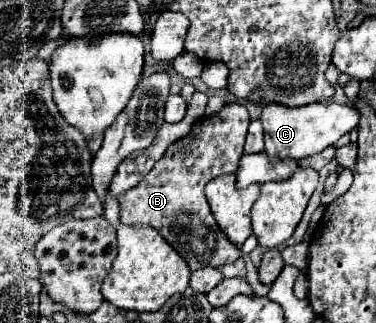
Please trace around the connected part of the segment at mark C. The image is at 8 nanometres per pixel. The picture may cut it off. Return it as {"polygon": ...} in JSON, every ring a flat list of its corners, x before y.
{"polygon":[[335,101,311,103,303,107,265,105,261,123,265,131,265,151,269,157,303,159,335,145,345,133,351,133,359,123,359,111,355,107,341,105]]}

